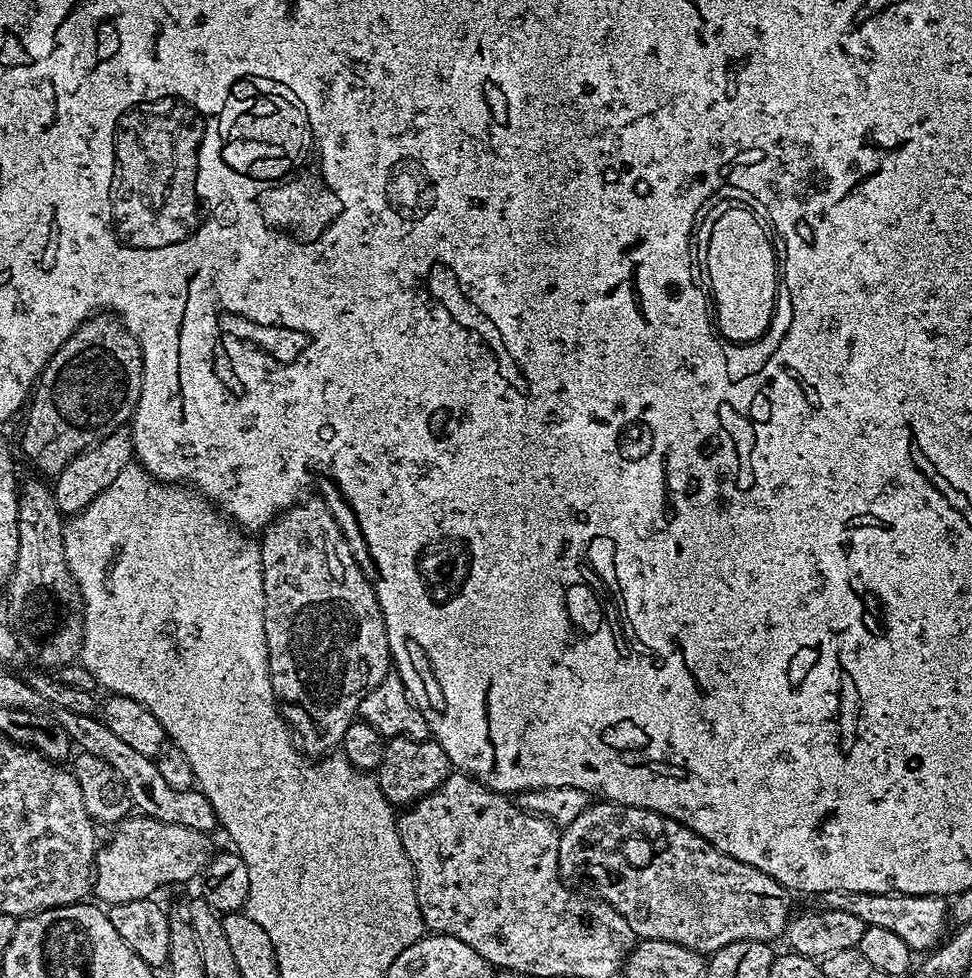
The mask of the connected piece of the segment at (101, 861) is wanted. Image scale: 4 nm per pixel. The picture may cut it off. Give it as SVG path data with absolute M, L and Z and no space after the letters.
M132 814L127 818L121 820L119 823L115 825L114 831L116 833L113 834L112 837L108 840L108 845L101 847L99 849L98 855L96 857L96 863L94 865L94 896L97 901L103 902L105 905L111 906L114 904L121 904L122 902L134 902L135 900L147 900L153 894L152 892L156 892L159 890L163 884L184 884L187 880L192 880L201 875L204 869L208 867L208 864L211 862L212 857L214 855L214 847L212 848L212 844L210 841L209 833L199 832L198 830L192 830L190 826L184 825L176 825L176 824L167 824L166 822L152 820L148 816L143 816L141 814Z

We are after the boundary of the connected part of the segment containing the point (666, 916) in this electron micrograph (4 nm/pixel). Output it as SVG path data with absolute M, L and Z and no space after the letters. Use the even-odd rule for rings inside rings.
M607 802L589 803L588 808L582 810L582 814L578 814L578 818L574 818L574 822L566 825L560 833L560 874L568 882L589 880L590 883L594 884L597 892L595 895L610 906L614 906L614 910L618 910L618 914L622 914L622 918L626 918L626 922L630 922L630 930L637 937L648 940L675 940L682 946L701 954L717 952L722 946L726 946L735 940L779 941L787 930L789 919L794 912L791 900L793 897L790 895L789 889L784 888L774 878L762 874L762 870L758 870L754 866L746 866L746 862L738 862L734 858L722 854L708 840L701 838L699 834L689 832L685 824L671 820L668 816L658 814L654 810L635 808L634 806L622 806L621 804L609 804Z

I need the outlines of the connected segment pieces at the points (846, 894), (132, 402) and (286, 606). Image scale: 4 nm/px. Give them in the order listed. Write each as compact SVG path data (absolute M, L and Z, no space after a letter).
M833 890L831 892L819 893L818 900L820 900L818 902L820 908L846 910L846 914L855 914L856 917L862 918L862 922L866 926L882 926L882 930L890 930L893 934L898 934L898 938L902 938L902 942L906 942L906 946L910 946L913 953L916 954L927 953L941 943L942 937L945 935L944 920L946 924L946 921L949 919L949 901L943 896L907 896L901 892L874 894L873 892Z
M100 314L85 324L80 324L78 330L74 330L74 334L66 338L66 342L62 342L59 350L52 355L48 365L40 371L40 379L34 385L30 403L26 408L28 421L24 424L24 437L20 440L25 458L41 472L37 472L41 477L59 476L60 471L75 456L131 421L143 385L144 363L140 344L119 319Z
M323 499L306 500L283 509L280 515L267 528L263 529L258 543L262 558L262 574L264 575L264 629L266 630L266 650L268 651L272 689L277 701L283 702L282 715L290 725L291 731L298 737L299 747L309 757L323 758L333 750L340 748L346 730L351 726L352 721L357 719L362 698L366 698L366 694L370 694L370 690L374 690L374 686L378 686L378 682L382 682L382 678L386 678L390 674L393 662L392 651L388 645L388 635L386 634L386 622L376 597L373 581L364 575L364 571L352 553L352 544L344 536L344 531L338 526L338 522L327 503Z

